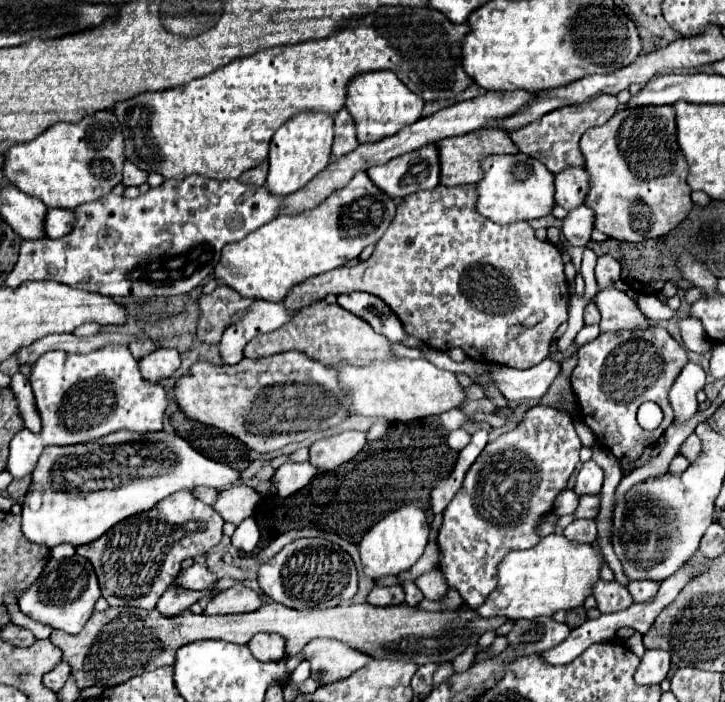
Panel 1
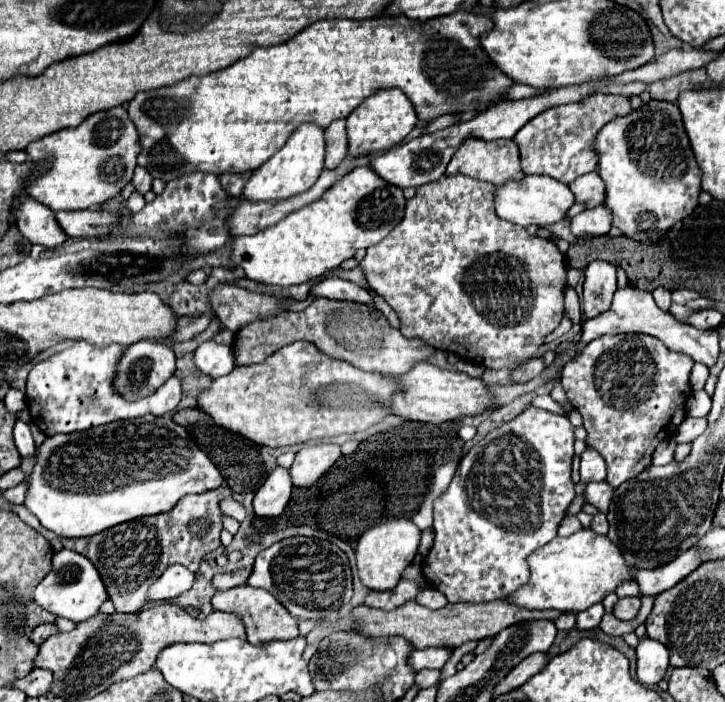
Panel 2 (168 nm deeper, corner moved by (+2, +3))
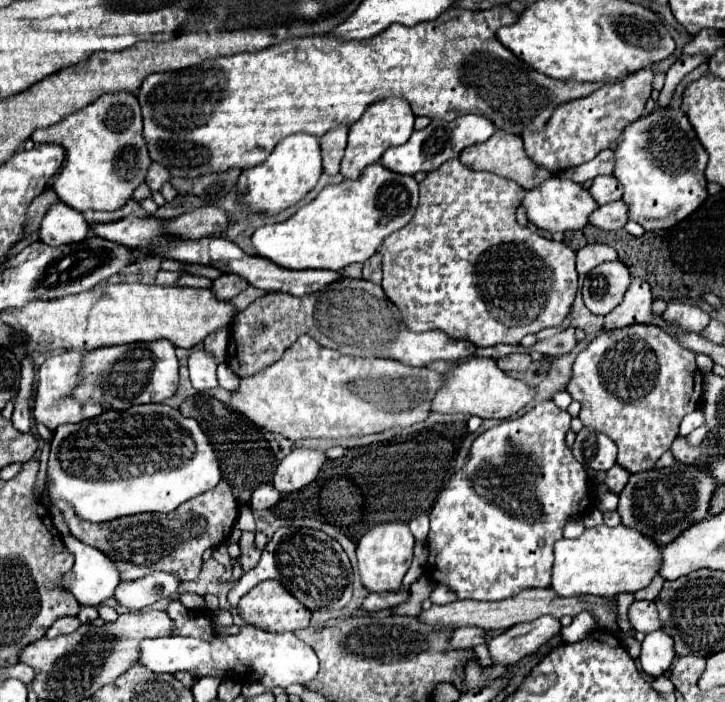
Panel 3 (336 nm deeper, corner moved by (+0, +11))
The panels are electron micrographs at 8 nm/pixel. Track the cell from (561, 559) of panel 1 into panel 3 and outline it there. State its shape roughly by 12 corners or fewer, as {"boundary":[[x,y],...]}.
{"boundary":[[598,525],[554,547],[560,597],[636,593],[662,549]]}

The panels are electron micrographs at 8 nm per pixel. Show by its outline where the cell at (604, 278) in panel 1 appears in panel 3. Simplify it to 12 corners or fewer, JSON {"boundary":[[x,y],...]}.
{"boundary":[[604,261],[584,279],[584,305],[608,315],[632,277],[622,261]]}

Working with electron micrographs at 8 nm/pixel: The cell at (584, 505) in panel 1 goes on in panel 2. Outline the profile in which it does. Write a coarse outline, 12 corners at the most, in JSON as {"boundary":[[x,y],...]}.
{"boundary":[[606,481],[588,483],[586,501],[600,513],[608,511],[612,489]]}

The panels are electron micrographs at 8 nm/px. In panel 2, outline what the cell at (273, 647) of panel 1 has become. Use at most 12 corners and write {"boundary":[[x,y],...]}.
{"boundary":[[240,585],[212,607],[244,617],[256,647],[298,637],[296,617],[264,589]]}

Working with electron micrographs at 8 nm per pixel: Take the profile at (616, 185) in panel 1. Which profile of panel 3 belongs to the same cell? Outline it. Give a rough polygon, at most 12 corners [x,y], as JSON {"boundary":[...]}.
{"boundary":[[682,109],[622,131],[630,219],[670,229],[708,197],[708,153]]}

